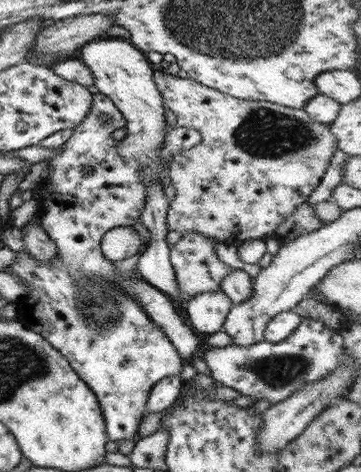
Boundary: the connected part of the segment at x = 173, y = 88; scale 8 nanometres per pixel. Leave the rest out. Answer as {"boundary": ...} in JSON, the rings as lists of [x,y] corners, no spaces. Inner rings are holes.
{"boundary":[[[159,69],[154,70],[153,81],[157,90],[159,90],[159,94],[161,94],[164,107],[168,107],[175,114],[176,127],[191,127],[191,129],[198,131],[200,135],[197,145],[177,152],[171,158],[171,163],[169,163],[167,179],[168,183],[171,183],[173,188],[175,188],[175,197],[168,203],[168,209],[166,210],[164,227],[167,228],[167,231],[178,231],[182,234],[183,232],[195,230],[195,232],[199,232],[203,236],[215,238],[219,243],[222,243],[225,239],[235,239],[235,241],[242,242],[249,239],[264,239],[266,235],[269,235],[269,233],[275,230],[295,210],[297,205],[300,205],[300,203],[305,202],[309,198],[316,185],[319,184],[323,172],[327,169],[333,151],[337,149],[335,136],[329,130],[330,124],[319,123],[311,119],[311,116],[307,115],[307,112],[302,109],[283,107],[276,103],[269,103],[268,101],[245,101],[237,99],[211,89],[211,87],[201,85],[201,83],[197,83],[193,79],[179,78],[175,75],[163,73]]]}

